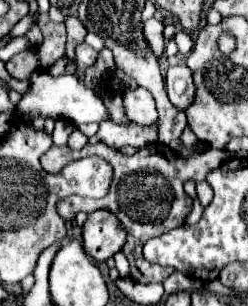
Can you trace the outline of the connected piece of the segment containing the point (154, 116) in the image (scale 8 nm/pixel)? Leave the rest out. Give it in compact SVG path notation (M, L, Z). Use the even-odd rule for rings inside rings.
M138 87L132 91L122 93L122 103L124 103L124 113L126 117L136 123L136 125L150 125L158 121L158 111L154 105L152 93L148 89Z

